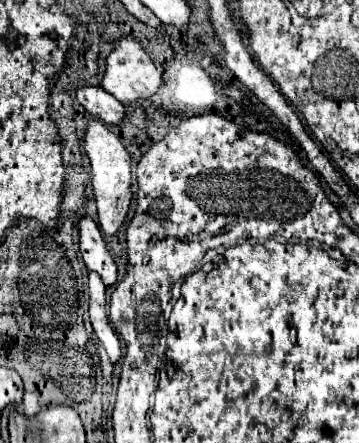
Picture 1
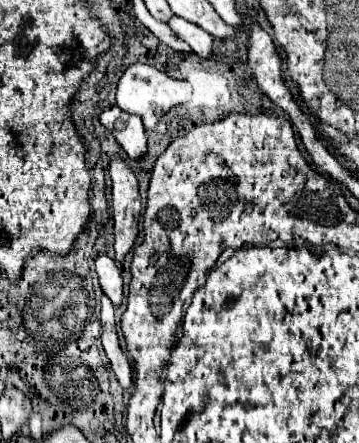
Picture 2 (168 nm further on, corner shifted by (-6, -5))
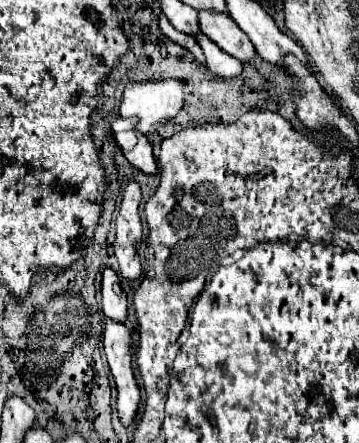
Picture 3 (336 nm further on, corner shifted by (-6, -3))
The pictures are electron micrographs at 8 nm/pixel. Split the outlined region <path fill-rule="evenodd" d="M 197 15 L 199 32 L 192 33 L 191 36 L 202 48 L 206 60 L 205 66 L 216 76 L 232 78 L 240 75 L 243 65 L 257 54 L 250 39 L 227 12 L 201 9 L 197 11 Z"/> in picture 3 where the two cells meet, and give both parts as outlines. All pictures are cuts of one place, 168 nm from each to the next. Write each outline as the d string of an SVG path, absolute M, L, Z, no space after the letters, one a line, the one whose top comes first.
M201 9L197 11L197 15L199 31L227 55L245 64L257 54L250 39L227 12Z
M199 31L191 34L202 48L206 63L205 66L216 76L225 78L236 77L241 74L244 63L227 55L222 48L215 45L212 40L207 39L203 32Z

